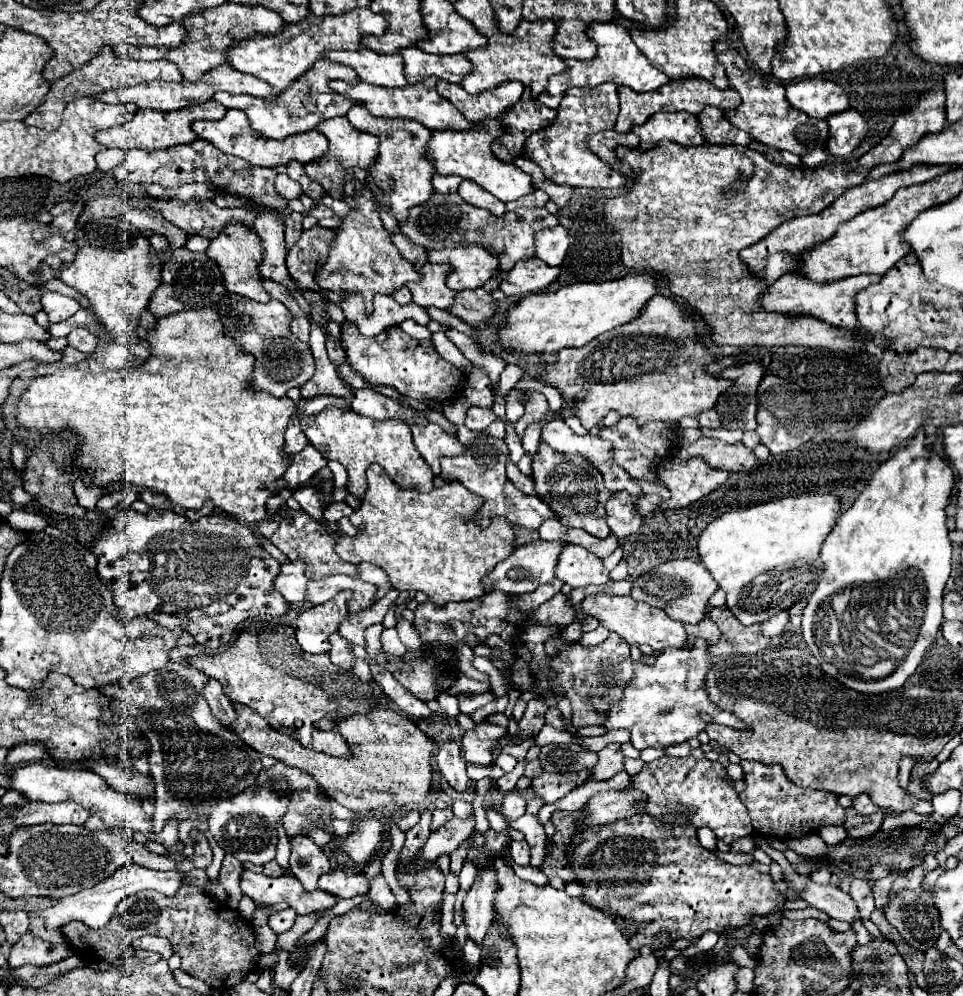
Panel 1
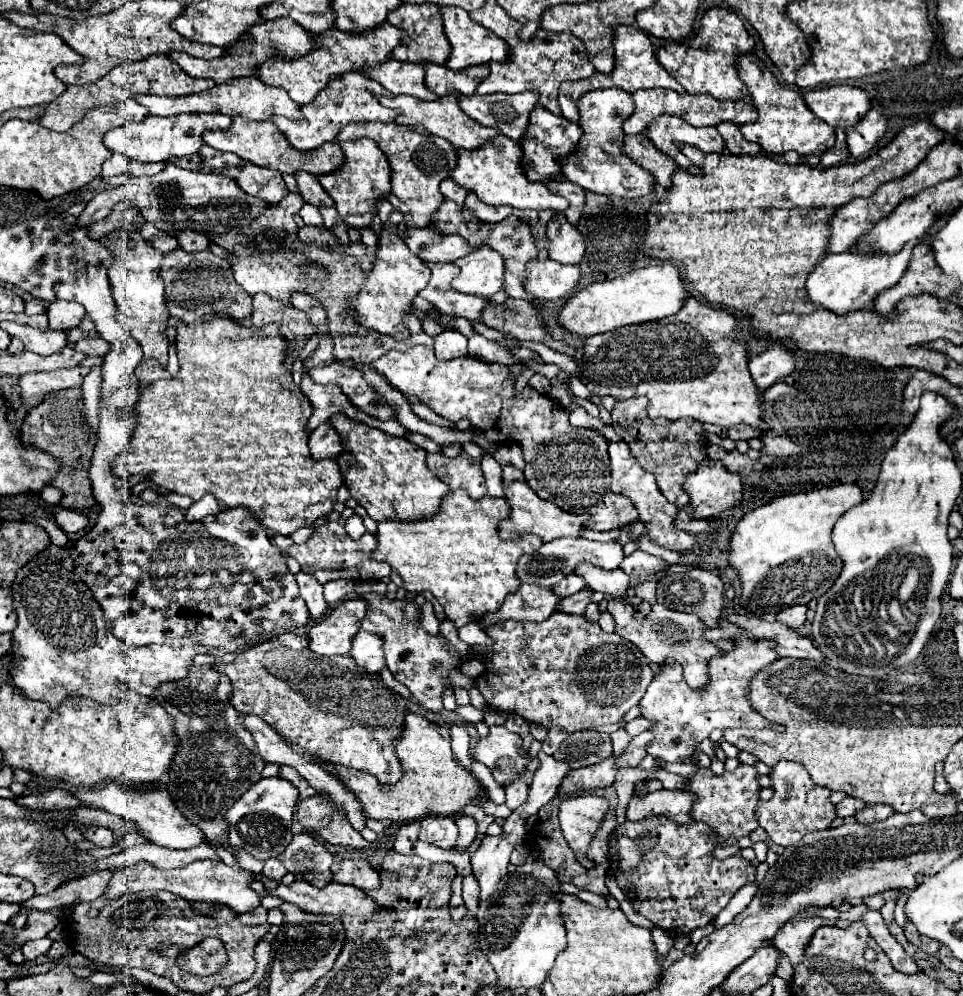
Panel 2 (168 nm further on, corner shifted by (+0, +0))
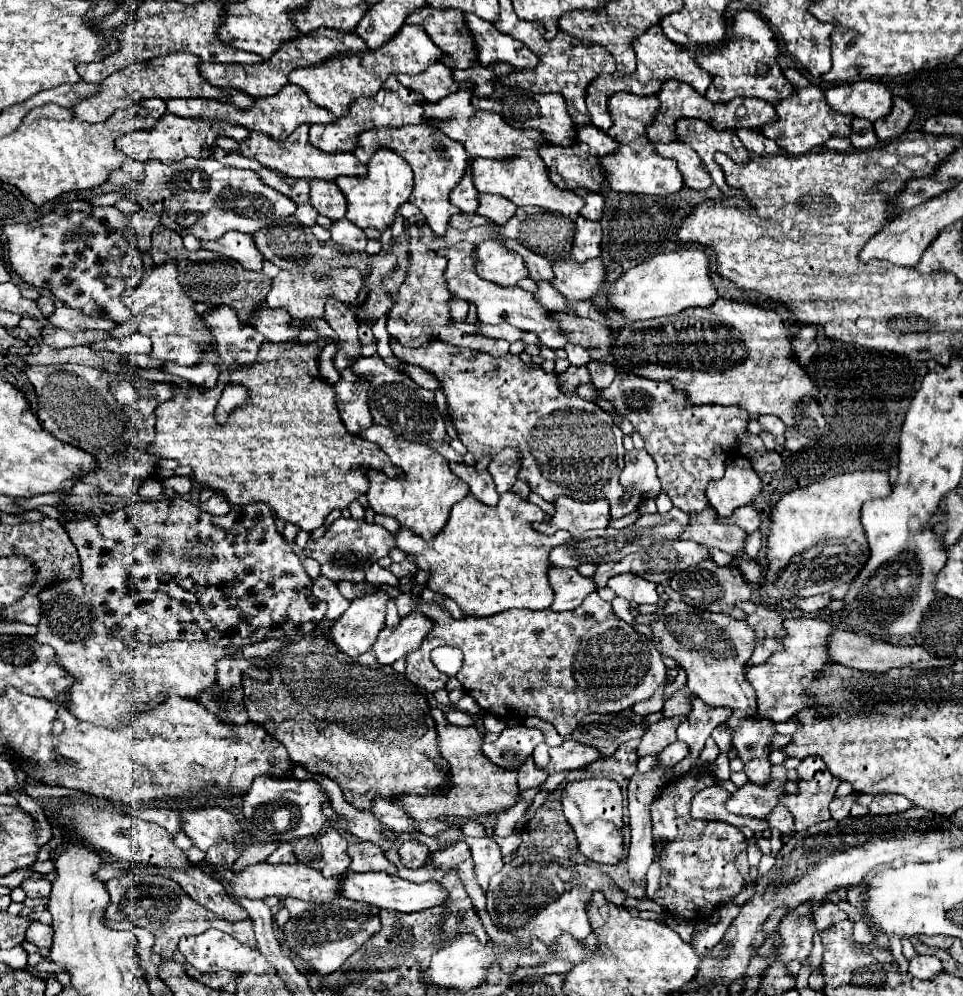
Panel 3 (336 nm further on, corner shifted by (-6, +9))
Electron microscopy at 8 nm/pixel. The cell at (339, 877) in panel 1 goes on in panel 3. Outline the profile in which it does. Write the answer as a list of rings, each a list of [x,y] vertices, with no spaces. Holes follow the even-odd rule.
[[[353,843],[349,847],[351,871],[385,871],[389,875],[397,873],[397,867],[383,855],[383,849],[375,843]]]

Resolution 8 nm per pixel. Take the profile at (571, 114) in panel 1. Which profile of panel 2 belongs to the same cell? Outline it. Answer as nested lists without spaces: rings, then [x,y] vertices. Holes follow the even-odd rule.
[[[605,88],[605,90],[591,90],[585,92],[579,100],[577,100],[577,108],[579,108],[579,126],[583,130],[581,140],[577,142],[575,150],[567,156],[557,158],[563,176],[569,182],[579,184],[583,190],[587,192],[595,192],[595,194],[615,194],[619,198],[639,198],[639,196],[647,196],[649,192],[653,192],[653,176],[649,172],[645,172],[643,168],[639,168],[637,164],[633,164],[631,160],[627,160],[627,156],[623,156],[619,152],[619,144],[623,142],[623,130],[621,124],[623,120],[627,120],[627,116],[631,114],[631,94],[621,90],[621,88]]]

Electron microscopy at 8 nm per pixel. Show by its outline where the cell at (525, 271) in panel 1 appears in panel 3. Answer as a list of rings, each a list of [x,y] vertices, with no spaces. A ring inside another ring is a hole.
[[[569,259],[553,263],[553,273],[555,279],[551,285],[565,295],[567,301],[587,301],[603,289],[607,269],[601,259],[589,259],[585,263]]]

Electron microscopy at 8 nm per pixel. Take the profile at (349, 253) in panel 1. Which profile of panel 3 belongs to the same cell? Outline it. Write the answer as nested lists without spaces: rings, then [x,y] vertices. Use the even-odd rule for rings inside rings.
[[[417,225],[407,227],[411,239],[409,239],[409,255],[411,255],[411,265],[407,271],[407,277],[403,285],[399,287],[399,299],[389,311],[389,321],[387,321],[387,331],[391,337],[399,339],[401,345],[405,347],[425,347],[431,341],[435,341],[435,327],[439,325],[451,325],[451,313],[449,313],[449,301],[455,299],[455,295],[445,287],[447,281],[443,279],[445,267],[447,267],[447,257],[437,255],[435,251],[427,249],[425,243],[421,243],[419,229]]]

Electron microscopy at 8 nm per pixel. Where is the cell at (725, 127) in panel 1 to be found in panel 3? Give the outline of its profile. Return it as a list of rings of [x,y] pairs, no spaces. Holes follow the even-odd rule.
[[[737,131],[737,137],[739,137],[741,143],[743,143],[751,153],[755,153],[755,155],[767,155],[767,153],[779,155],[779,153],[783,153],[773,141],[765,139],[765,137],[761,135],[761,131]]]

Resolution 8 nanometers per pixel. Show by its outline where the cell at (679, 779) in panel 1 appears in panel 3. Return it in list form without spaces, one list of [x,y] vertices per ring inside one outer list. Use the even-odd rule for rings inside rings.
[[[775,765],[773,767],[773,781],[769,787],[753,787],[753,783],[747,783],[737,793],[733,793],[727,801],[727,809],[735,815],[743,817],[757,817],[765,819],[773,807],[779,803],[779,797],[785,795],[785,783],[787,783],[787,767]]]

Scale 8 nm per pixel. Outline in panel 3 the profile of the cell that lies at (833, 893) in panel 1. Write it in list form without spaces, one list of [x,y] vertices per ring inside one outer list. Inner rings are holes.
[[[915,955],[909,961],[909,973],[917,979],[933,979],[943,971],[941,961],[933,955]]]

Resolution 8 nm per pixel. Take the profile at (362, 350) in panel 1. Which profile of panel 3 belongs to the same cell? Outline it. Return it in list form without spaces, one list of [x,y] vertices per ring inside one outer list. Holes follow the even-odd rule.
[[[393,339],[391,351],[397,359],[411,365],[419,365],[441,381],[443,393],[447,395],[447,407],[455,417],[455,429],[459,433],[459,439],[469,449],[469,453],[475,455],[477,461],[483,455],[489,455],[493,459],[505,447],[513,447],[513,449],[519,449],[517,453],[521,455],[517,479],[527,481],[531,493],[541,495],[549,503],[555,503],[559,495],[573,497],[577,501],[607,499],[611,503],[613,519],[633,513],[639,507],[641,503],[639,491],[631,491],[631,501],[627,505],[621,503],[621,497],[625,493],[625,487],[619,483],[619,475],[625,467],[621,429],[615,425],[613,417],[605,413],[597,403],[585,401],[577,395],[563,395],[559,391],[557,373],[545,373],[541,365],[523,363],[517,355],[511,355],[511,353],[505,357],[491,357],[487,353],[453,347],[443,341],[433,341],[429,347],[421,347],[421,349],[409,349],[409,347],[401,347],[401,343]],[[557,425],[565,425],[565,433],[555,433]]]

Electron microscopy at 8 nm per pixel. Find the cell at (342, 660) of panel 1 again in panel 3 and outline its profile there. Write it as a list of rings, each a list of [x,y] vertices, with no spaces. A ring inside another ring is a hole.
[[[411,613],[409,617],[401,619],[397,629],[385,627],[385,631],[381,631],[377,643],[373,645],[373,653],[377,655],[379,663],[391,665],[397,659],[419,649],[421,641],[427,637],[431,629],[433,629],[433,619],[421,613],[419,615]]]

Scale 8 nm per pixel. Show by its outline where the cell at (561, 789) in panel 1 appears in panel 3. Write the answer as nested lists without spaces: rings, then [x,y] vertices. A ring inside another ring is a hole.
[[[639,739],[625,741],[623,745],[619,745],[619,749],[611,757],[599,759],[589,769],[597,773],[619,773],[623,777],[631,777],[637,771],[637,761],[639,761],[637,745],[639,745]]]

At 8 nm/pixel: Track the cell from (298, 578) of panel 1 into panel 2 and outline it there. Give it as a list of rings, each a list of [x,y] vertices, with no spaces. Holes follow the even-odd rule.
[[[300,572],[296,575],[299,595],[307,604],[307,610],[313,618],[321,618],[327,610],[327,602],[323,598],[323,586],[315,580],[313,574]]]

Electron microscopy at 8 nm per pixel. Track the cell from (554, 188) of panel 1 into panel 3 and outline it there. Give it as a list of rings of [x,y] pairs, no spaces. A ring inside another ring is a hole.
[[[577,189],[575,191],[579,197],[583,197],[585,201],[585,207],[581,209],[581,215],[585,219],[591,219],[591,221],[599,221],[603,217],[603,209],[605,209],[605,203],[603,203],[603,197],[597,195],[597,193],[589,193],[585,189]]]

